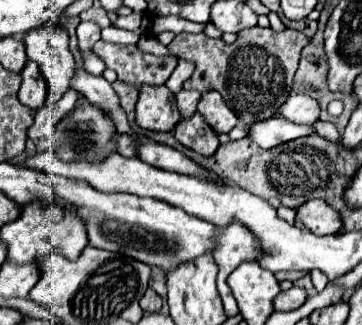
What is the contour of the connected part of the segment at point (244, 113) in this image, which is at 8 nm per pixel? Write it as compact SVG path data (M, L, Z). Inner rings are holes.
M257 25L241 31L239 39L233 45L227 45L223 39L211 39L205 33L179 33L169 45L169 51L179 59L195 63L197 67L191 79L183 83L183 89L197 89L199 93L221 93L227 107L237 115L237 119L245 125L253 125L257 121L275 117L279 107L287 101L301 51L305 45L309 45L309 41L311 39L307 35L293 29L275 33L271 27L263 29Z

